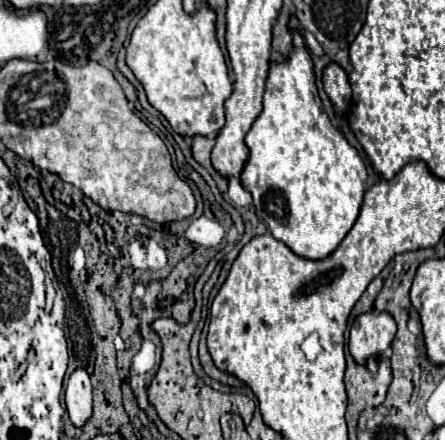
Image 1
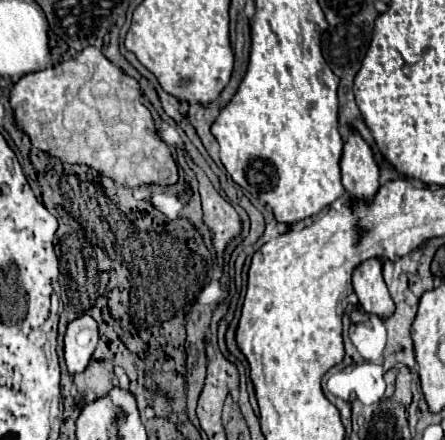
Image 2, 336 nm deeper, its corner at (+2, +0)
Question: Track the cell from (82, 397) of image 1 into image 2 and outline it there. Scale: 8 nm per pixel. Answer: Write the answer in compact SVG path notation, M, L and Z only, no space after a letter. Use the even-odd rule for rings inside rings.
M81 315L67 325L65 331L65 363L69 373L85 371L95 347L97 347L97 323L91 315Z

